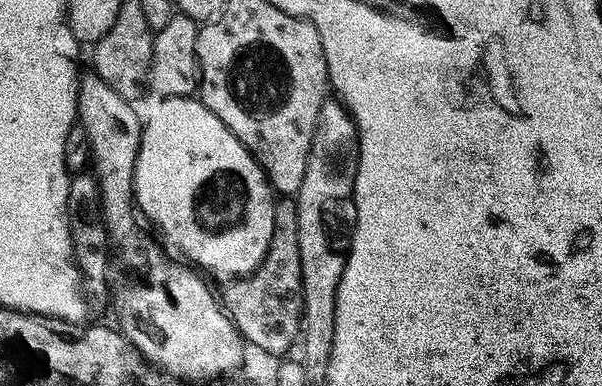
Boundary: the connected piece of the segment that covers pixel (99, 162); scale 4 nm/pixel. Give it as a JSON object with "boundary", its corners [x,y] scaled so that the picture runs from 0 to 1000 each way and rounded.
{"boundary":[[[158,189],[133,207],[131,316],[143,334],[146,368],[153,376],[156,451],[166,474],[166,495],[173,505],[173,578],[179,585],[184,627],[199,637],[209,679],[219,702],[233,712],[239,702],[239,671],[249,668],[256,650],[249,632],[233,640],[233,619],[219,609],[226,598],[229,547],[223,534],[223,466],[226,461],[226,409],[233,402],[233,368],[239,352],[236,298],[224,288],[221,269],[204,256],[176,210],[169,210]]]}

